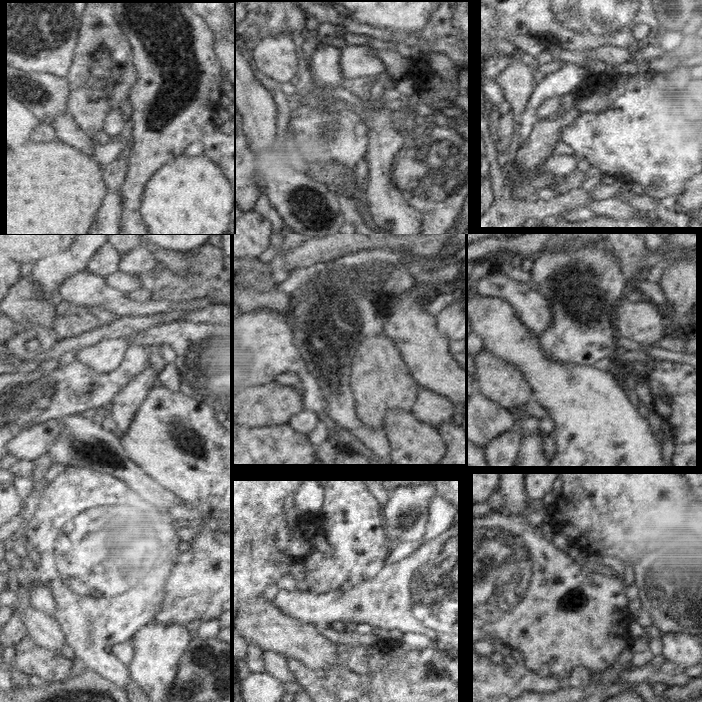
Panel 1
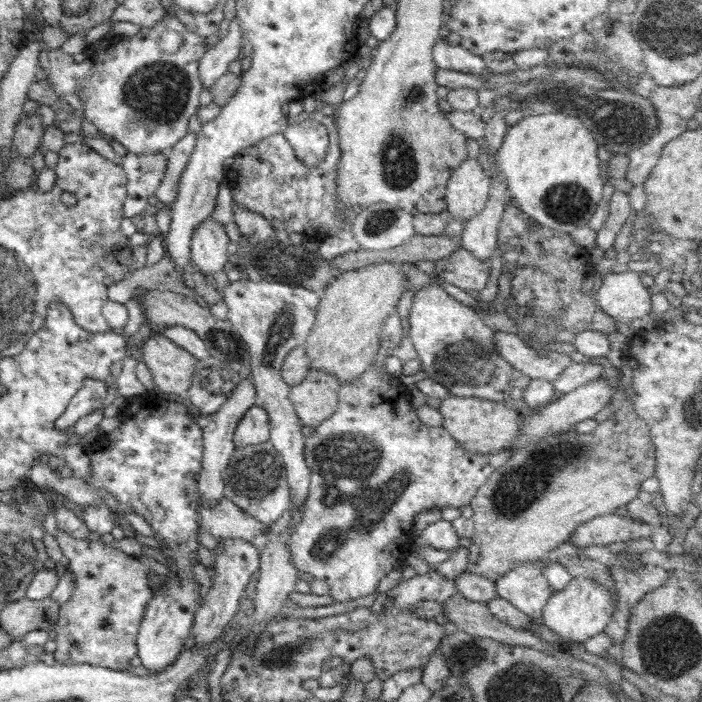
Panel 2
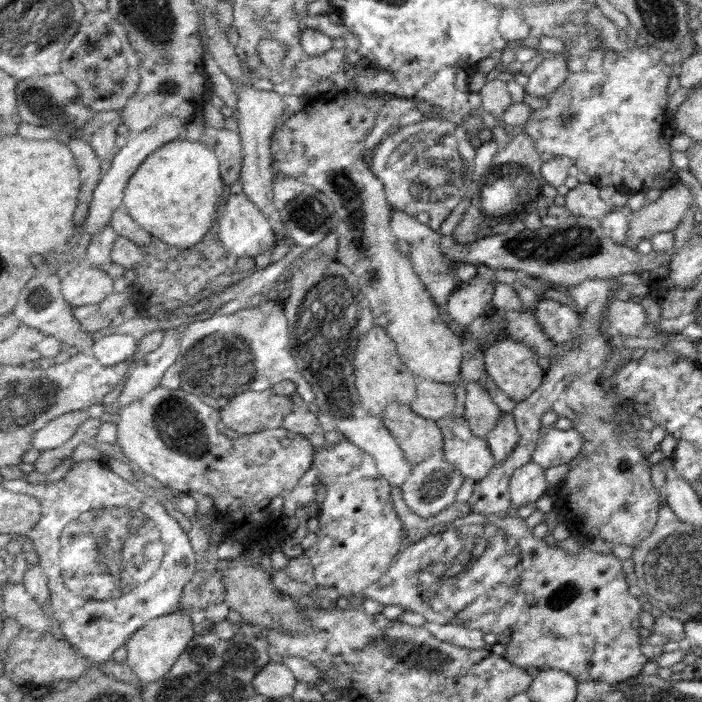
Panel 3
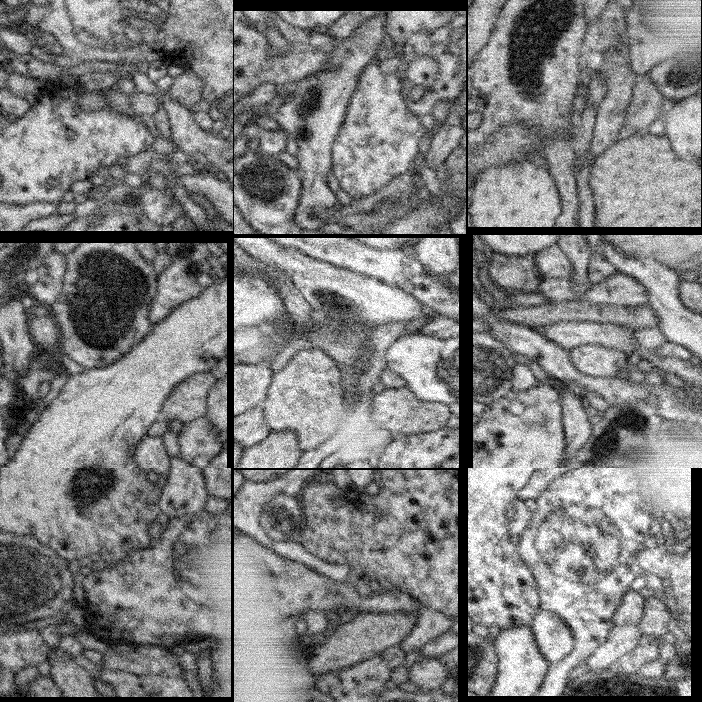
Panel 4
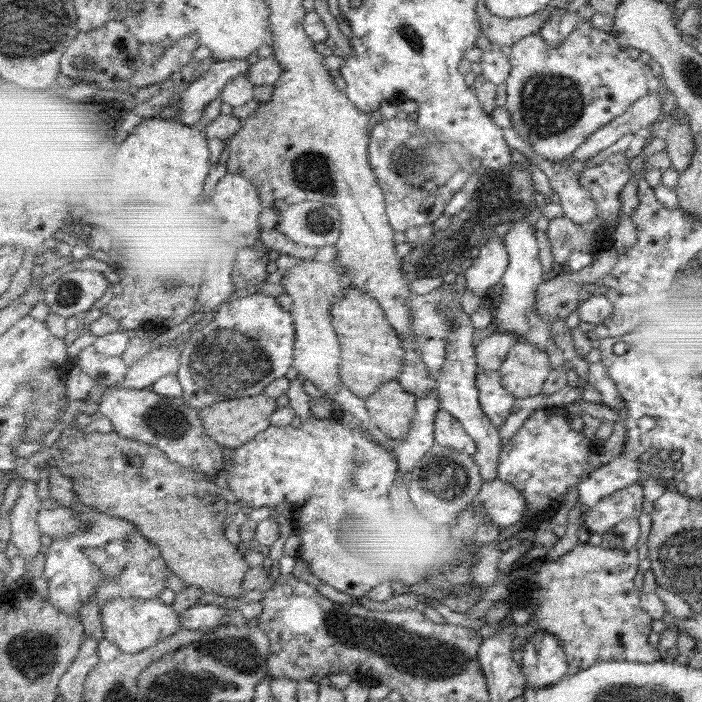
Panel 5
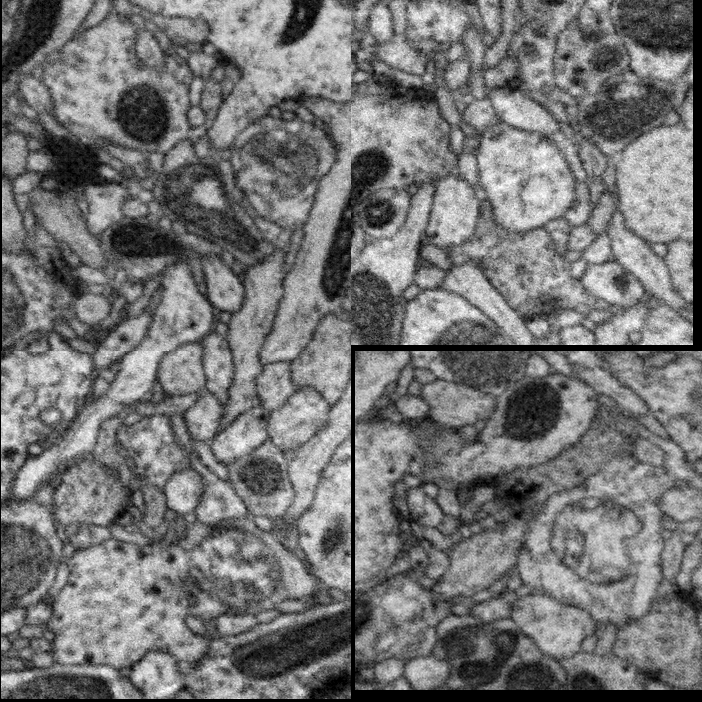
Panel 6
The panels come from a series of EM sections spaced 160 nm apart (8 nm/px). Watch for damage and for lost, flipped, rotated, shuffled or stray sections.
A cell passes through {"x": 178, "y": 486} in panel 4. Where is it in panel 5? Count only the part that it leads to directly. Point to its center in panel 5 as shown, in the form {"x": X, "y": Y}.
{"x": 498, "y": 403}

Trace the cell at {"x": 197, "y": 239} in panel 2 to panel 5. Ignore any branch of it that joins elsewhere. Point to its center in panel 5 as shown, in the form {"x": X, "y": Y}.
{"x": 489, "y": 269}

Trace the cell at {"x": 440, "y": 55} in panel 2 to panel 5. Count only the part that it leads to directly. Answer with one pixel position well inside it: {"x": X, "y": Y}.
{"x": 210, "y": 85}

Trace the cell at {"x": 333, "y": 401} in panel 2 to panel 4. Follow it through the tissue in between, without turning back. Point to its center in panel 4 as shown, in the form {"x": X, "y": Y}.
{"x": 276, "y": 456}

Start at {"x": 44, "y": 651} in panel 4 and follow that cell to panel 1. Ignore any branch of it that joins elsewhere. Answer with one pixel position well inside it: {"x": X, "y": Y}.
{"x": 684, "y": 650}

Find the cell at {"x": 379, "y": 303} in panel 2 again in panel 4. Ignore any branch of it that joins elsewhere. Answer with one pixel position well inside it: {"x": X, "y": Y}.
{"x": 306, "y": 395}

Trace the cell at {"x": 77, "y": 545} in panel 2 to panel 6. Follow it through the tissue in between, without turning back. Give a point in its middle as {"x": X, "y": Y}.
{"x": 121, "y": 599}

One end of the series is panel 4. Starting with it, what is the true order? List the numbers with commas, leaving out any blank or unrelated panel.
4, 1, 3, 6, 5, 2

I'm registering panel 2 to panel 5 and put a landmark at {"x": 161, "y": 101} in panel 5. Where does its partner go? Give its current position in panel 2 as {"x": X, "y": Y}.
{"x": 540, "y": 101}

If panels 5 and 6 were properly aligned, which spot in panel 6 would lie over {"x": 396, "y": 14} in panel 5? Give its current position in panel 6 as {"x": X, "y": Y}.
{"x": 306, "y": 13}

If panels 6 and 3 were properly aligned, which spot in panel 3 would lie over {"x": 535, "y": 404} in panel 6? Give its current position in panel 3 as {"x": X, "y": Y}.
{"x": 170, "y": 416}

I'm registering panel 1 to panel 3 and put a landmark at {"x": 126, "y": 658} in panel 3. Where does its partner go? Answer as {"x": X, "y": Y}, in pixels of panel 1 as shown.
{"x": 121, "y": 657}

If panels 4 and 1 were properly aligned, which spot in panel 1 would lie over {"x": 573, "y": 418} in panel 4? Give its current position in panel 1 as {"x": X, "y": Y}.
{"x": 128, "y": 418}

